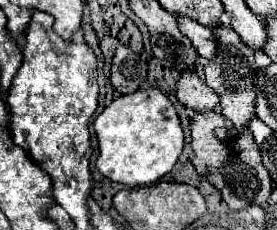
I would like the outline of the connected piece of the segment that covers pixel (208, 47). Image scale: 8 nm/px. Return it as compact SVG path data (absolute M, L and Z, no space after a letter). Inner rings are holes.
M177 16L179 20L179 28L181 32L185 32L185 36L189 36L189 40L193 42L193 46L197 48L199 56L211 60L215 58L215 52L217 52L217 38L213 34L211 28L205 28L201 26L199 22L187 18L187 16Z

